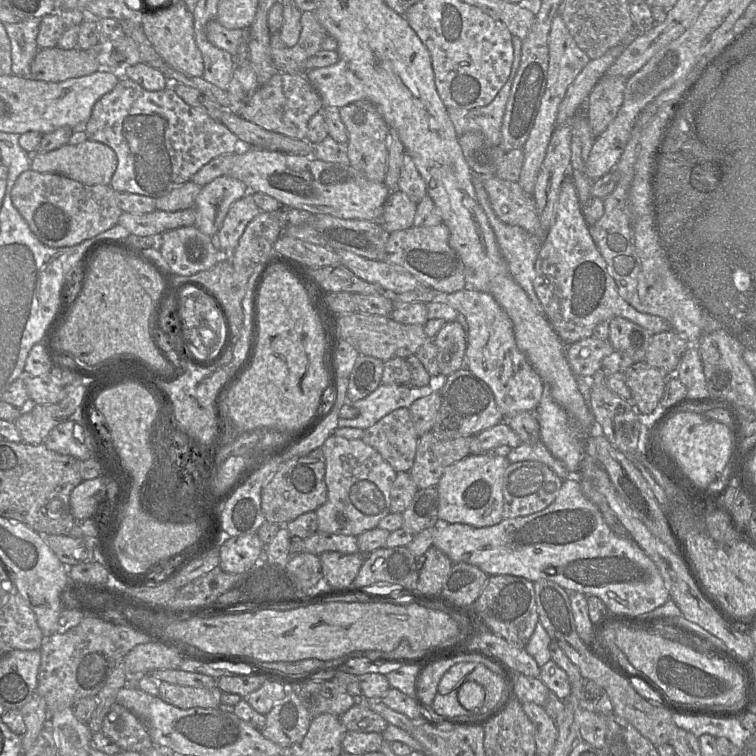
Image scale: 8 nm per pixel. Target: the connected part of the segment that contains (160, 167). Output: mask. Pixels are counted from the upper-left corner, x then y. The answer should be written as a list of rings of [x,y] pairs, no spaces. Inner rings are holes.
[[[126,77],[120,78],[116,86],[95,103],[84,130],[87,139],[105,144],[116,153],[118,164],[110,181],[114,191],[154,199],[190,181],[211,160],[243,149],[238,138],[222,122],[185,103],[172,86],[161,91],[148,91]]]

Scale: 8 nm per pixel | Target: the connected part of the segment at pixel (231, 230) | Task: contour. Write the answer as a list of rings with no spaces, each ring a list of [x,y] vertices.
[[[248,192],[230,206],[218,233],[213,236],[227,259],[231,260],[231,255],[246,226],[260,213],[261,210],[256,205],[252,192]]]

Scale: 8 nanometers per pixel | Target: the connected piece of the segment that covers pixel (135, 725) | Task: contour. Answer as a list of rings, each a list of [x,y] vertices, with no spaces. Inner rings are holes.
[[[118,703],[105,715],[101,731],[123,751],[141,752],[154,745],[142,721]]]

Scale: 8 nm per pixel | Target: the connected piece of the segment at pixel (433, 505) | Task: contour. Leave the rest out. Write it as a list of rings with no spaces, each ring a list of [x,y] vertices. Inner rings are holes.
[[[436,486],[419,489],[402,513],[402,528],[416,535],[441,524],[438,518],[439,495]]]

